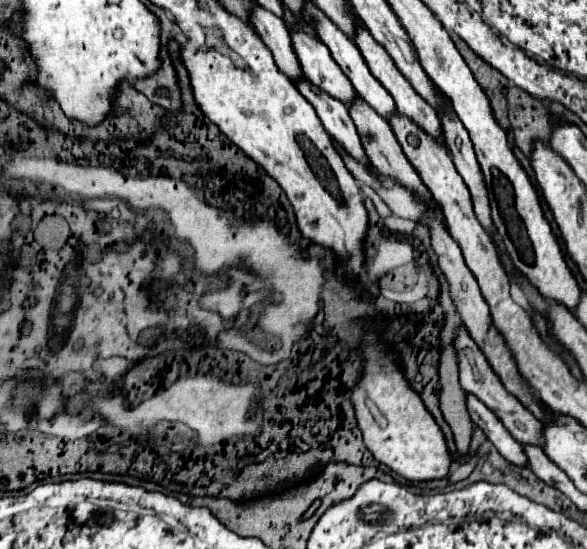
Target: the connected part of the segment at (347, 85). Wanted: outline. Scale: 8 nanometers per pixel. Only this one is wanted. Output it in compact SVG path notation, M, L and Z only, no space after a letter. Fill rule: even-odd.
M297 29L291 33L291 37L293 47L297 47L297 57L301 57L301 67L305 69L309 81L327 95L331 95L333 99L351 107L357 99L357 91L331 57L327 45Z

